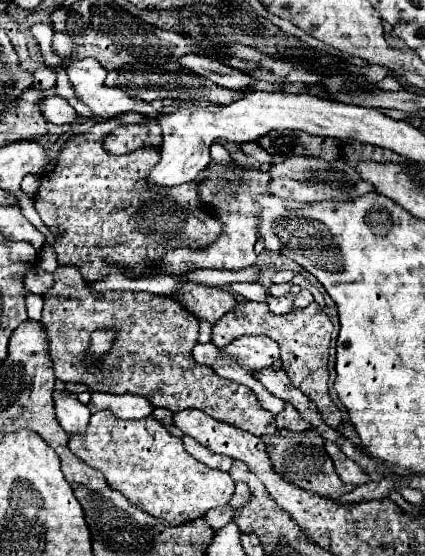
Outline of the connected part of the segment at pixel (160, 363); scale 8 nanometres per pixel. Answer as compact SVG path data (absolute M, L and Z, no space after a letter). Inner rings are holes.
M59 264L53 272L53 286L43 294L43 318L51 342L51 360L57 380L87 384L89 392L111 392L111 394L137 394L147 398L155 408L169 408L171 412L195 406L215 420L237 426L245 432L267 436L277 430L275 416L259 404L259 398L241 384L219 378L209 366L197 364L193 360L191 348L197 344L199 322L195 316L187 314L173 298L157 296L147 292L95 292L79 274L79 268L71 264ZM95 330L115 330L115 340L111 350L103 356L93 358L89 352L91 334Z

